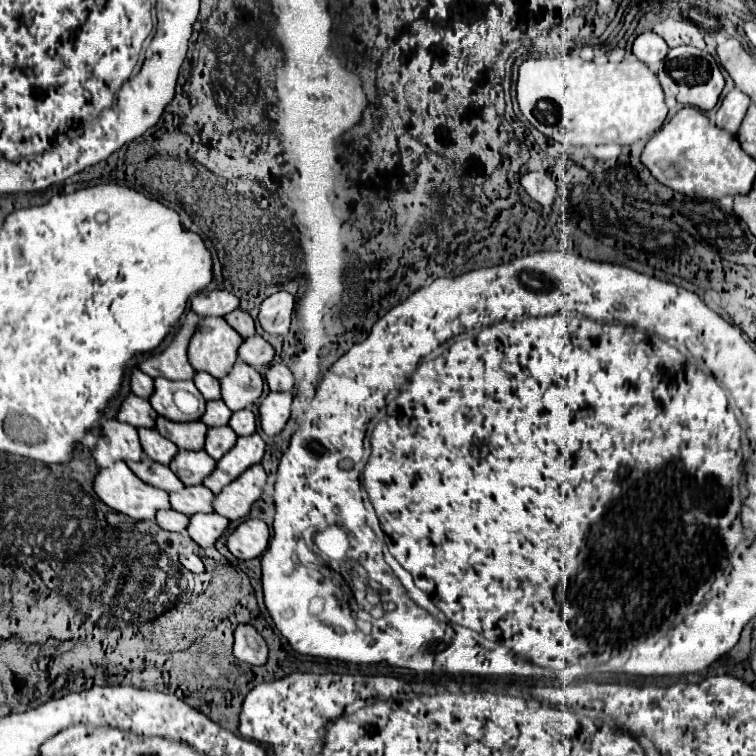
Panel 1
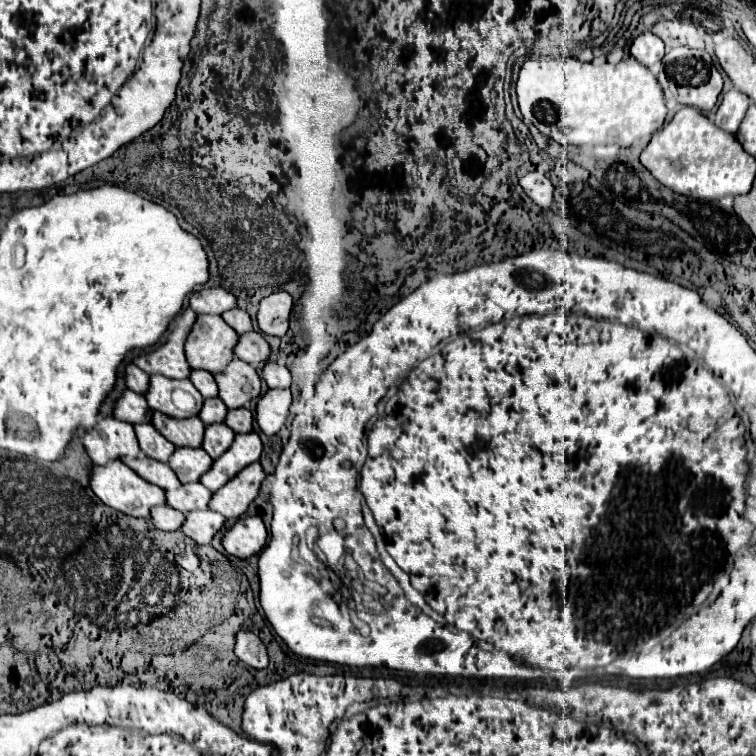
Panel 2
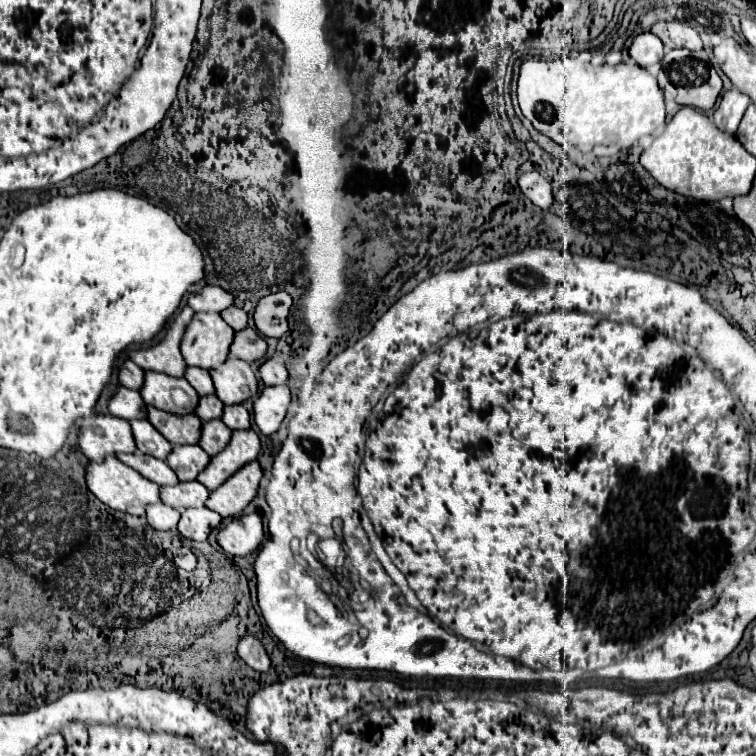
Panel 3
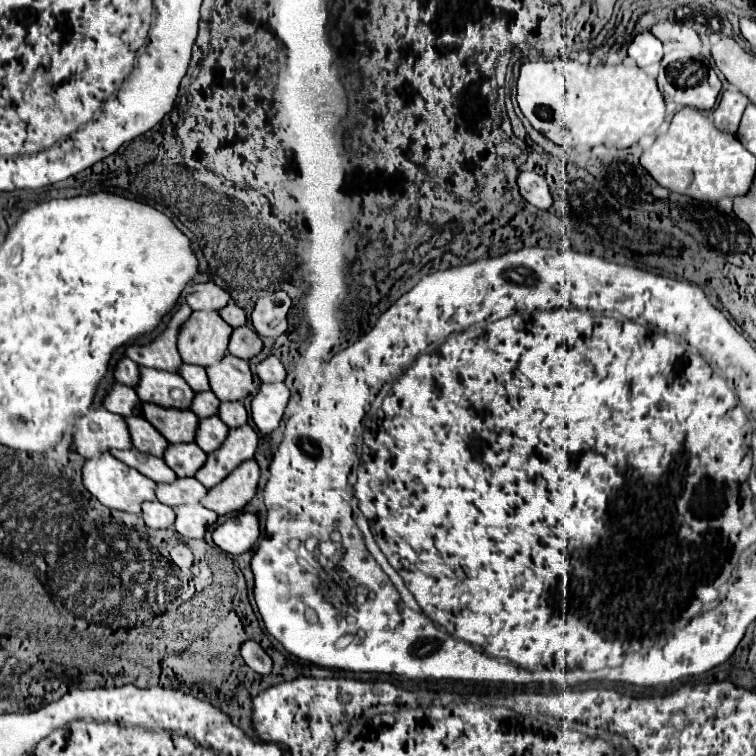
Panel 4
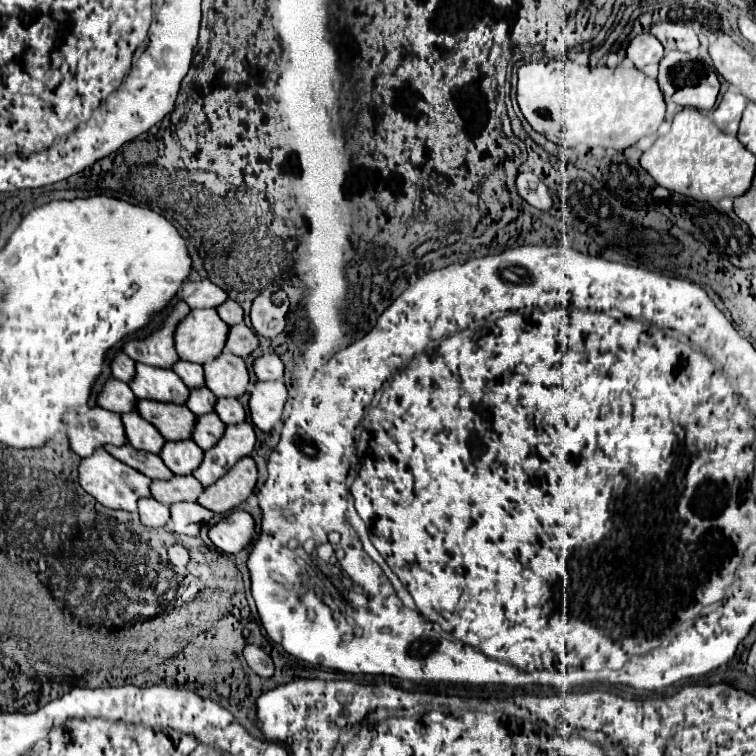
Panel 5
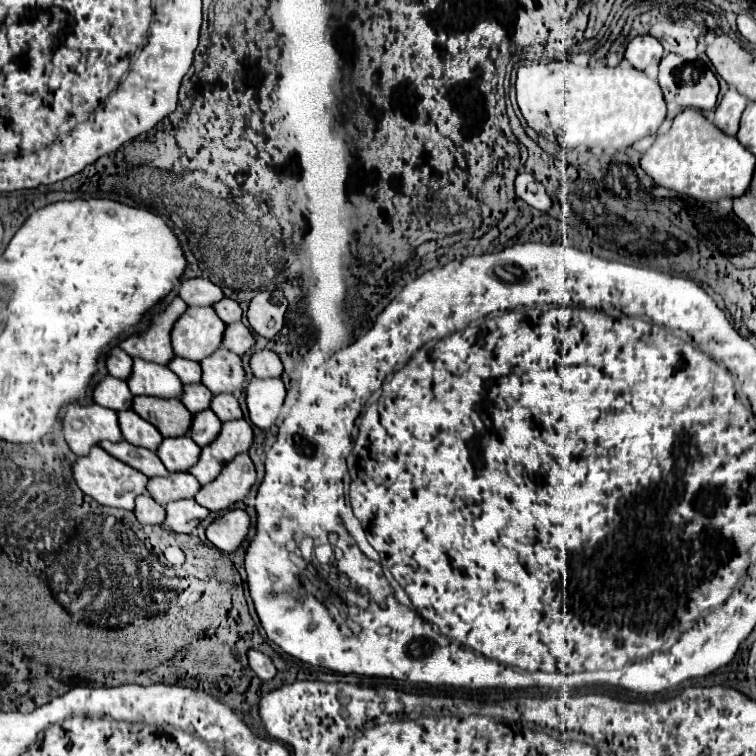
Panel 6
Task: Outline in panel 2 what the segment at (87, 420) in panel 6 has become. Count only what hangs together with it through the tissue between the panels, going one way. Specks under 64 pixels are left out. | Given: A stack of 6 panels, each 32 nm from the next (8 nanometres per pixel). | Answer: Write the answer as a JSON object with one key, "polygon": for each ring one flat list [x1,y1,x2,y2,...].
{"polygon":[[114,416,98,418,94,426,86,428,82,444,94,464,108,464,120,456,140,454,132,424,116,420]]}

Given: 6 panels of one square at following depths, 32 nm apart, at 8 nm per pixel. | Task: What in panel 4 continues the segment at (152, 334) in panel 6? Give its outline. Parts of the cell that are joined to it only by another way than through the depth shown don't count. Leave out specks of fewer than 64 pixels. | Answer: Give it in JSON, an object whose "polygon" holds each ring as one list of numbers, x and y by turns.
{"polygon":[[180,304,172,314,162,334,158,334,150,344,130,344,126,348,126,356,132,358,140,366,156,368,156,370,168,370,178,372,178,366,182,364,182,358,176,348,176,338,182,322,188,320,192,310,188,304]]}

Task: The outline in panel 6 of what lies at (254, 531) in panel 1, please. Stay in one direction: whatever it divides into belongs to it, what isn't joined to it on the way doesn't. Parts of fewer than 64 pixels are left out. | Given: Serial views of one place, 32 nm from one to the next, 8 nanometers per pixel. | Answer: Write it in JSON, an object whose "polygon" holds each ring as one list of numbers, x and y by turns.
{"polygon":[[240,508,226,510,220,518,206,526,206,538,222,552,234,552,248,536,250,518]]}

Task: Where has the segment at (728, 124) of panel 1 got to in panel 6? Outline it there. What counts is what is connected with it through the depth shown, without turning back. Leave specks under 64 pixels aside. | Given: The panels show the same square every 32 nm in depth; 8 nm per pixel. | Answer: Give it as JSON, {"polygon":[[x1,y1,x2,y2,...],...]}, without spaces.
{"polygon":[[730,88,730,90,724,94,724,98,720,100,720,104,716,106,714,124,716,124,722,132,726,132,726,134,730,134,730,136,736,136,736,132,738,132,738,122,740,122,740,116,742,116,746,104,748,104,748,98,744,98,738,90]]}

